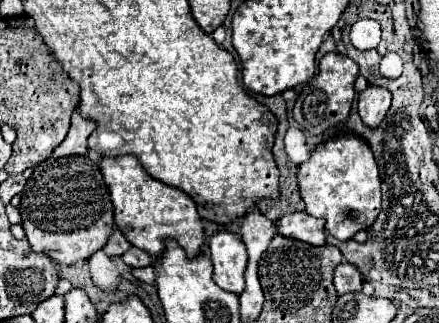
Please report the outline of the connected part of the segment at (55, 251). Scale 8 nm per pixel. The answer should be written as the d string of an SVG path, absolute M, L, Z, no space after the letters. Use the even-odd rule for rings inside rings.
M64 156L40 162L20 194L18 210L32 250L46 254L62 266L74 266L80 260L88 260L108 242L114 230L108 186L100 168L88 156Z

